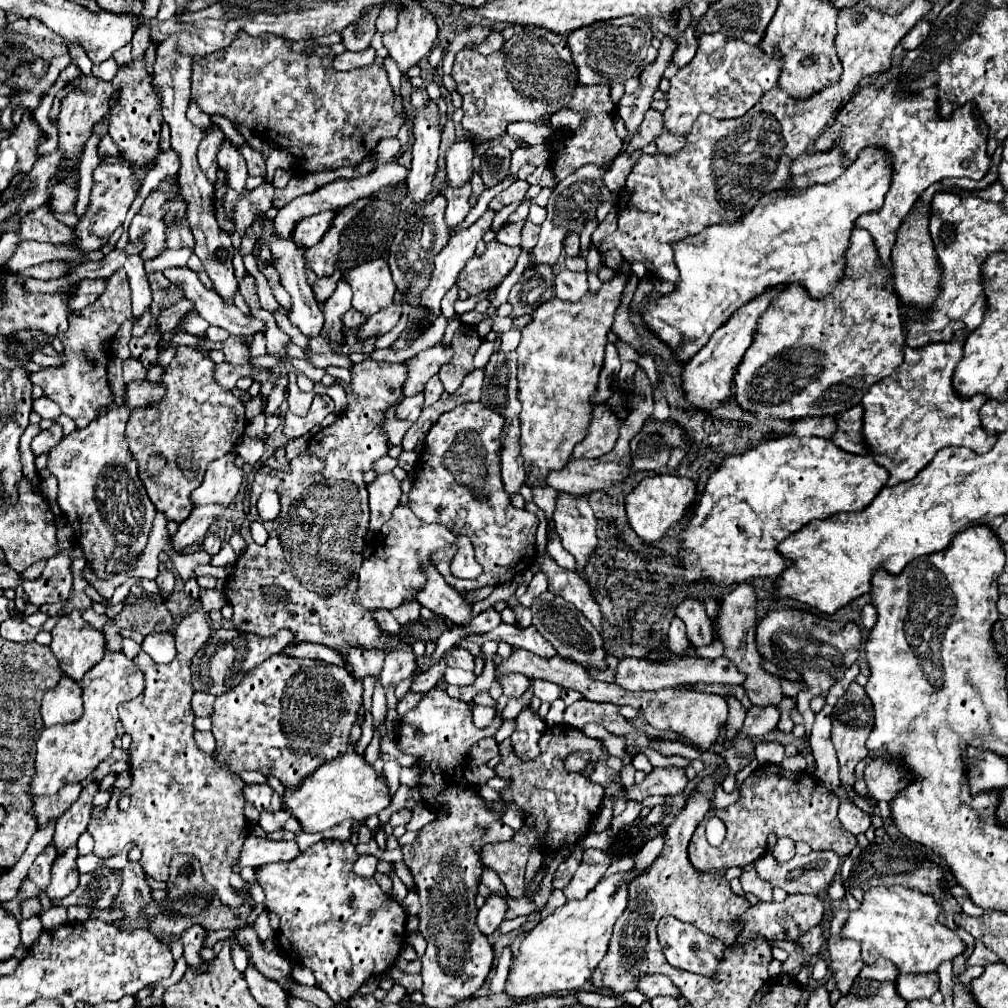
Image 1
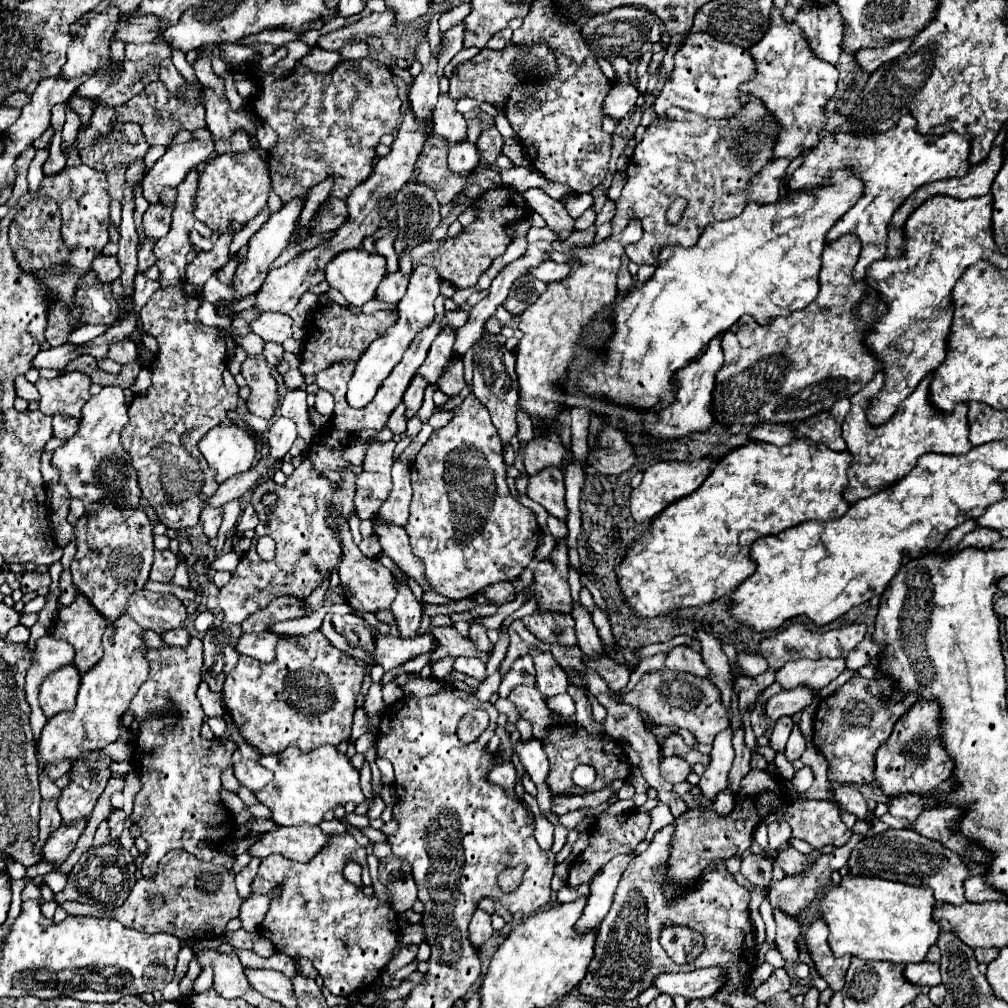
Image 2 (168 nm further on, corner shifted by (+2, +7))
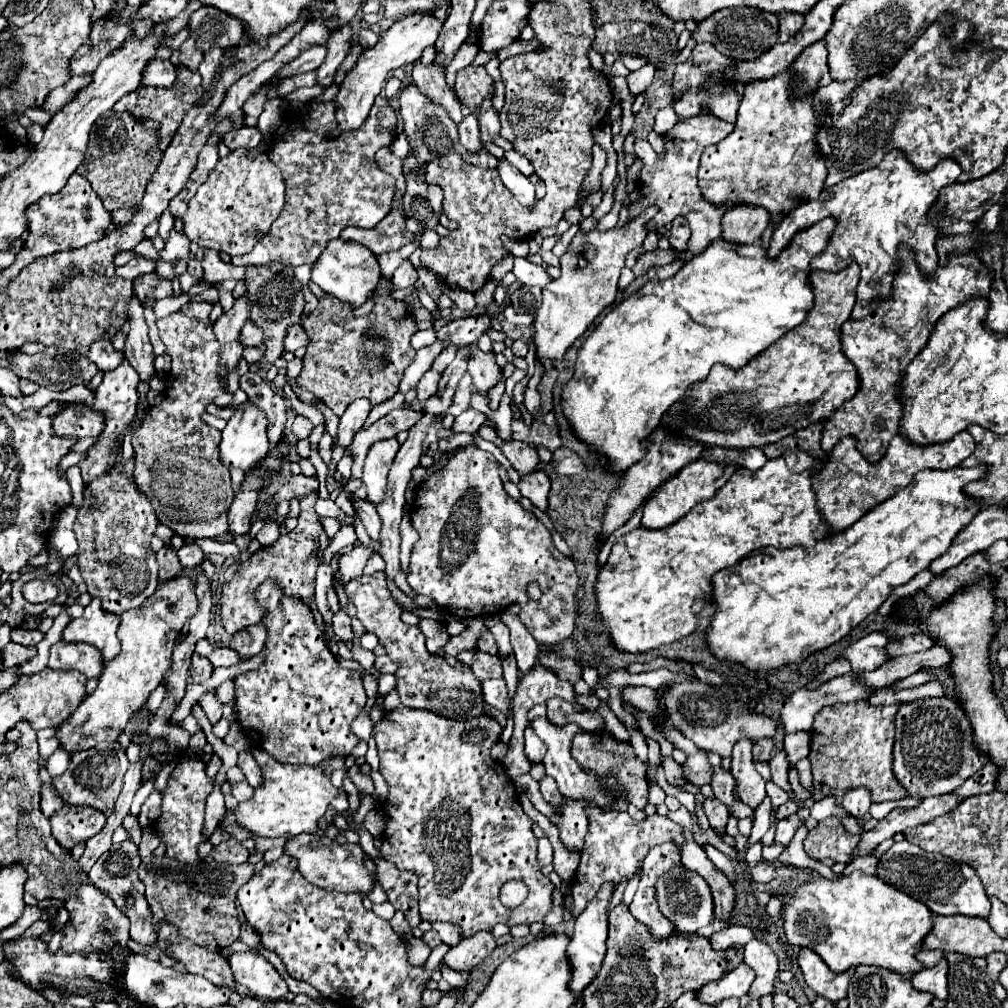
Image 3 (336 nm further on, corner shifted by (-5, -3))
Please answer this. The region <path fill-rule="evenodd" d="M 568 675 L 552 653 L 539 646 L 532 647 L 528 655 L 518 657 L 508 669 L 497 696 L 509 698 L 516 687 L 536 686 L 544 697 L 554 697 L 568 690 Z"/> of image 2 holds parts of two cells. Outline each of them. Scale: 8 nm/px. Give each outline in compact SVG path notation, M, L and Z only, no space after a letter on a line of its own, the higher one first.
M539 646L530 649L536 671L536 687L544 697L557 696L568 690L568 673L555 661L552 653Z
M529 654L518 657L511 665L499 685L497 696L509 698L511 691L520 686L536 686L534 661Z

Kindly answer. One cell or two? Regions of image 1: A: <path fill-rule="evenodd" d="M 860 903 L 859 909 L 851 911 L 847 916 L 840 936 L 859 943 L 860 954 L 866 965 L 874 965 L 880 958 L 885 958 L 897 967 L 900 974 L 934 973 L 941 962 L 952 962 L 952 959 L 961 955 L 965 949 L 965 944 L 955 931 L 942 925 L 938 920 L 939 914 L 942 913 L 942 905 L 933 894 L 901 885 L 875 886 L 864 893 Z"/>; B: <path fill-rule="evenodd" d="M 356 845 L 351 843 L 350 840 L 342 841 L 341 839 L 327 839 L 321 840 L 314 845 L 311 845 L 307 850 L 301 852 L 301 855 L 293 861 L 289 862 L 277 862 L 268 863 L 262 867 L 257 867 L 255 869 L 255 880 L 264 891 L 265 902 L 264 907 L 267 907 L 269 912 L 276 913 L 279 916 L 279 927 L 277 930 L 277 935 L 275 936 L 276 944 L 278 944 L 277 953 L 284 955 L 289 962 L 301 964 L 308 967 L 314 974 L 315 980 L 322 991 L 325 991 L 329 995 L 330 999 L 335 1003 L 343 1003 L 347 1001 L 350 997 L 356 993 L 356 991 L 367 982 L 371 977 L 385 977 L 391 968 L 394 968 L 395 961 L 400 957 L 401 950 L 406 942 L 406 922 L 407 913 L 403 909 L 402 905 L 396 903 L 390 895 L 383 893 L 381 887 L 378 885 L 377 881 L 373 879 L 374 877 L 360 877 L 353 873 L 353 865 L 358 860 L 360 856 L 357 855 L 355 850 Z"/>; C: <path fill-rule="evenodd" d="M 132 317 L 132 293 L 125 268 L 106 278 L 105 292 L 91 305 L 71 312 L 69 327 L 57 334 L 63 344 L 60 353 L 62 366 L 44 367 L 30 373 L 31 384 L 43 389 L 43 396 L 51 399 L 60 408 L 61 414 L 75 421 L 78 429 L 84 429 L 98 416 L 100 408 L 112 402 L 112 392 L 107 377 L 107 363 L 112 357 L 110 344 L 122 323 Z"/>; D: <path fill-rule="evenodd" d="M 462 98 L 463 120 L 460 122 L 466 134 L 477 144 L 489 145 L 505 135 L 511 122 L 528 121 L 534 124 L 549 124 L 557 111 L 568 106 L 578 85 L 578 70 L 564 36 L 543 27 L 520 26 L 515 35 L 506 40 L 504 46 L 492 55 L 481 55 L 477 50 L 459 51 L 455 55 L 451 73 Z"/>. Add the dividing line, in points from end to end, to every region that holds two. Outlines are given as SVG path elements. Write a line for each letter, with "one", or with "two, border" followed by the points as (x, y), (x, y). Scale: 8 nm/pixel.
A: one
B: one
C: one
D: one

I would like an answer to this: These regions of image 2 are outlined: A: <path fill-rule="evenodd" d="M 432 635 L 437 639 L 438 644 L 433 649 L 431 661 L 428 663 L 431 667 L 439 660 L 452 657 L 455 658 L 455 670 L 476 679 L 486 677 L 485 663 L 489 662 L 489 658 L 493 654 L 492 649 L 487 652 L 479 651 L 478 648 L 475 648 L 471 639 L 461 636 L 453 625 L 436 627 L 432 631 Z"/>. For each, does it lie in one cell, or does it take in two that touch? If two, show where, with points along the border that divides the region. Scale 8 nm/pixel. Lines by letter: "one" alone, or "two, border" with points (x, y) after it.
A: two, border (455, 658), (458, 655), (474, 656), (485, 662)

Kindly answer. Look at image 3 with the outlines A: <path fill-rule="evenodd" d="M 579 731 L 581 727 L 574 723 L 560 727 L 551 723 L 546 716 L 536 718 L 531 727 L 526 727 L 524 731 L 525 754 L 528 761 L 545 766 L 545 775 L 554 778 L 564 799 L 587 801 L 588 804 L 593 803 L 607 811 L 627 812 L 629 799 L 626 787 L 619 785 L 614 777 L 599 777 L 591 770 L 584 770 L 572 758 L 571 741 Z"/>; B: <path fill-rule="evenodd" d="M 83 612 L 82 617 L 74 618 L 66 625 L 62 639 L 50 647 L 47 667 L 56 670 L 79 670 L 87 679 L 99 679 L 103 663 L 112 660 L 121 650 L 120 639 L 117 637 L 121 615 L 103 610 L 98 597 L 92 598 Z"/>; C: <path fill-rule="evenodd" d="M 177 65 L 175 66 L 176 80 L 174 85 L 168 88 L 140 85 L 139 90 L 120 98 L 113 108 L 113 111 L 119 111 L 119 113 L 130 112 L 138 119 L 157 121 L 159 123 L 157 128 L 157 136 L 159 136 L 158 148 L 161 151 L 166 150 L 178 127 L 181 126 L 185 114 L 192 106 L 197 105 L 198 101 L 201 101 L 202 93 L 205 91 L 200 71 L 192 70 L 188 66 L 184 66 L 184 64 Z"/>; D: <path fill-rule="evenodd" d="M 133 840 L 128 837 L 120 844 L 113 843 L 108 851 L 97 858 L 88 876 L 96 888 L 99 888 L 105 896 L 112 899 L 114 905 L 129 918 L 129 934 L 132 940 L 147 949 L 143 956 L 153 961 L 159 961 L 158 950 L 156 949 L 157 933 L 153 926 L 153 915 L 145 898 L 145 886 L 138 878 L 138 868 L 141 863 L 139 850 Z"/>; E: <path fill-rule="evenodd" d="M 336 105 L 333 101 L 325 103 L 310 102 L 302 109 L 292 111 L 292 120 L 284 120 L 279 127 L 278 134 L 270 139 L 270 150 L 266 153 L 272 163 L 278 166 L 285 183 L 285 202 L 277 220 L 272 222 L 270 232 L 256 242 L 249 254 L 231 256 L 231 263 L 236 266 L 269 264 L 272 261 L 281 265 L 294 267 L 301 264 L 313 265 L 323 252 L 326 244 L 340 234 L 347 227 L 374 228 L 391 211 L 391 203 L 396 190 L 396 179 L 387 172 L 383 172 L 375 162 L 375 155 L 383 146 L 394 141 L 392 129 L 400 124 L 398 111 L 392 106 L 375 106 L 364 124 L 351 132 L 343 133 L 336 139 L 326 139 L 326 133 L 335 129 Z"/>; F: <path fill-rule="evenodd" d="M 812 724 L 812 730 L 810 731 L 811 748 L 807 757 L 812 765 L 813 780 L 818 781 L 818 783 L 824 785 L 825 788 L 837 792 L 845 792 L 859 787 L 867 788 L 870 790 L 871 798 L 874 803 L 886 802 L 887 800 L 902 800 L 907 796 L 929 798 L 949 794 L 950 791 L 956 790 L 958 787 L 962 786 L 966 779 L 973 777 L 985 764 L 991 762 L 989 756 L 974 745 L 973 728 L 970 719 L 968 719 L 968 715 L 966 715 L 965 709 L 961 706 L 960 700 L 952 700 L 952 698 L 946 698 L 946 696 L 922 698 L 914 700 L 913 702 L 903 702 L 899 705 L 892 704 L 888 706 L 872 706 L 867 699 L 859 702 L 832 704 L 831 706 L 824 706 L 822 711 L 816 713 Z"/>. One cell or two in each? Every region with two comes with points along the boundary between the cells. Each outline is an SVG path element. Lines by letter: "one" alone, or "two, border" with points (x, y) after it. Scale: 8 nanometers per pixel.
A: two, border (532, 726), (533, 731), (546, 746), (545, 754), (542, 758), (543, 764)
B: two, border (61, 640), (68, 642), (81, 641), (92, 644), (102, 655), (103, 662)
C: one
D: one
E: one
F: two, border (899, 705), (893, 722), (892, 768), (894, 777), (909, 795)

